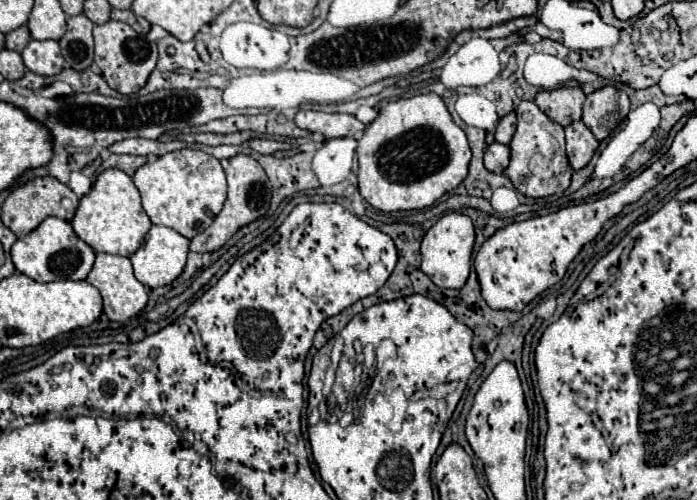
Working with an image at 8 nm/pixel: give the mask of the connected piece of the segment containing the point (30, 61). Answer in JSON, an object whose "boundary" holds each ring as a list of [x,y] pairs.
{"boundary":[[[30,41],[22,51],[24,65],[38,75],[58,75],[64,69],[58,41]]]}

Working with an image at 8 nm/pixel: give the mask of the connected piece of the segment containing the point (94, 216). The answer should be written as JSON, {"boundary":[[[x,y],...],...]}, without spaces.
{"boundary":[[[108,169],[98,175],[92,191],[80,199],[80,205],[72,219],[72,227],[74,233],[94,251],[130,257],[144,241],[152,223],[140,205],[140,193],[132,179],[120,169]]]}

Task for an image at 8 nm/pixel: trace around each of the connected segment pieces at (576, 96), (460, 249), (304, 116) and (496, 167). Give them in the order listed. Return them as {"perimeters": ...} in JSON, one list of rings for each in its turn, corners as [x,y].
{"perimeters":[[[[558,87],[550,91],[540,91],[536,95],[536,105],[556,123],[568,125],[582,117],[582,105],[584,105],[584,91],[580,87]]],[[[446,213],[436,225],[423,236],[420,246],[421,269],[444,289],[460,289],[466,283],[473,263],[472,247],[475,242],[475,227],[472,219],[462,213]]],[[[298,111],[294,117],[300,129],[330,137],[354,137],[360,139],[364,125],[354,115],[344,113],[320,113],[320,111]]],[[[494,141],[486,149],[486,155],[484,155],[486,169],[492,171],[492,173],[504,173],[506,167],[508,167],[508,163],[510,163],[510,147]]]]}

